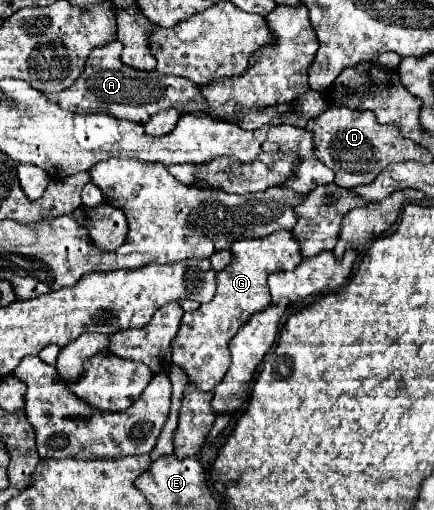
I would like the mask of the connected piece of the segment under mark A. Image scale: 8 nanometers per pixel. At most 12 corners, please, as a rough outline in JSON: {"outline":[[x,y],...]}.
{"outline":[[116,39],[92,49],[66,111],[146,123],[156,111],[206,111],[196,83],[136,71]]}

